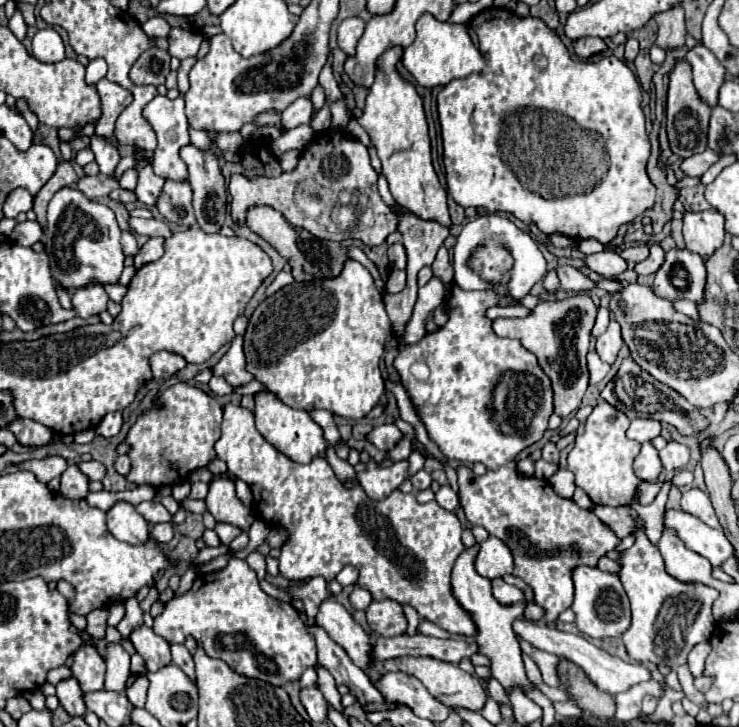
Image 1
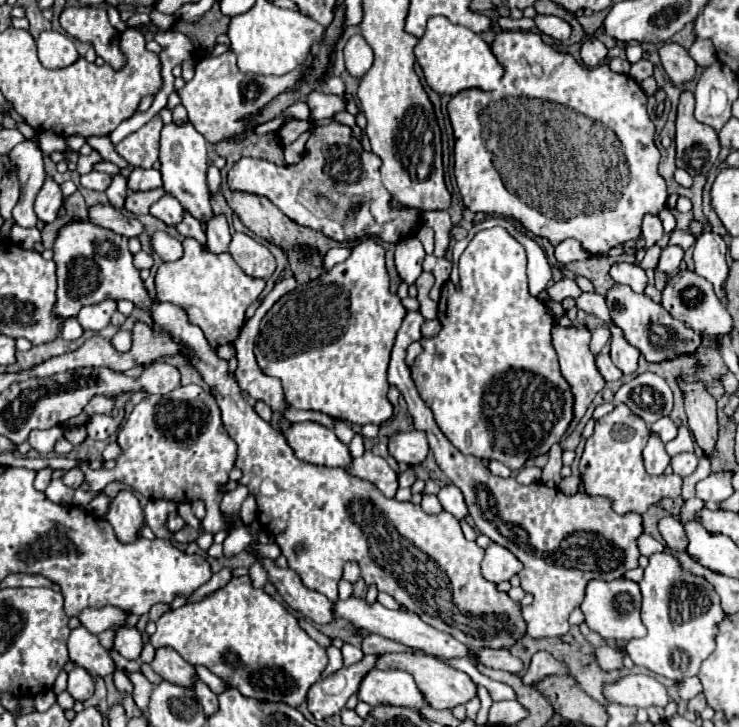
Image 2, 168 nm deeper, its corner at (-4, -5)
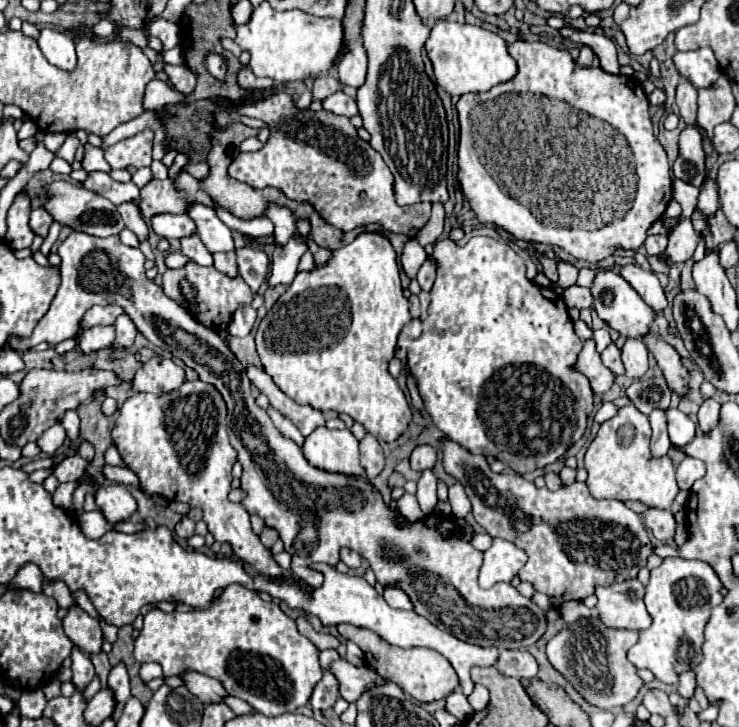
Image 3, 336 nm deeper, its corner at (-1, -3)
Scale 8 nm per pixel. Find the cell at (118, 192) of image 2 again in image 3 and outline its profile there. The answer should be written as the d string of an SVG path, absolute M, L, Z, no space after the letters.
M123 202L123 204L119 204L119 206L117 206L117 212L121 214L125 226L127 226L129 230L133 230L139 240L145 240L145 238L147 238L149 228L147 228L147 224L143 222L143 218L141 218L139 208L137 208L135 202Z

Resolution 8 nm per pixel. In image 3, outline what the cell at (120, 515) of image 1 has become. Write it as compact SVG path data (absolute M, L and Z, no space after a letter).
M123 484L99 486L95 492L95 500L97 500L97 506L109 524L125 522L137 510L135 498L131 496L131 492Z

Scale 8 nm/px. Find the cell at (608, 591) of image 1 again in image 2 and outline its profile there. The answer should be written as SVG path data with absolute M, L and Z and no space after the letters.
M592 580L588 582L586 588L586 598L582 602L582 612L586 616L586 624L590 630L598 632L606 640L632 640L640 638L646 634L646 626L640 620L640 604L642 604L642 594L636 582L632 580Z

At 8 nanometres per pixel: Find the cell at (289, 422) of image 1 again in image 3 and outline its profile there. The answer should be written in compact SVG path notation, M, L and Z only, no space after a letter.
M319 426L305 438L301 450L311 466L321 470L363 474L359 464L359 442L351 430L329 430Z

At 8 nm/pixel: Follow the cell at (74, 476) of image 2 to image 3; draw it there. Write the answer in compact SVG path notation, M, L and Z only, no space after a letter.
M75 454L71 458L65 458L55 470L53 470L53 476L59 480L59 482L77 482L83 474L85 474L85 466L87 462Z

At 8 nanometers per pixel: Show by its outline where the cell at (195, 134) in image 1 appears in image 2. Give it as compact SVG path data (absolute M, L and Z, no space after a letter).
M212 164L208 168L208 186L210 186L210 194L216 196L218 188L220 188L220 170L216 166L212 166Z

